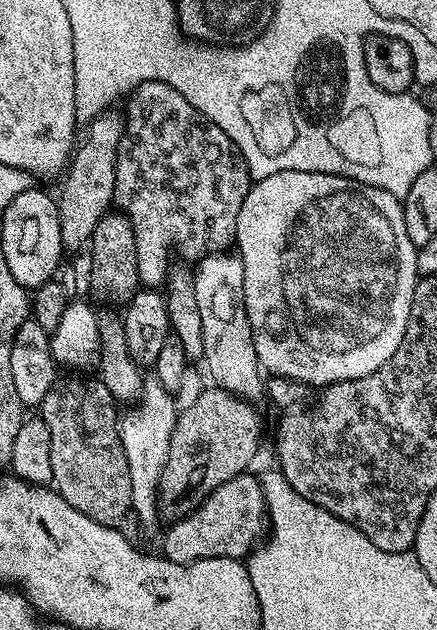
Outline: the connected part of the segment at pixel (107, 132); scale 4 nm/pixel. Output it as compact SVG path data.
M105 110L87 125L88 137L79 141L73 151L63 177L64 185L58 195L62 242L69 253L76 252L87 245L94 234L94 226L103 218L114 204L114 178L116 177L116 159L120 143L124 137L125 117L114 110Z

